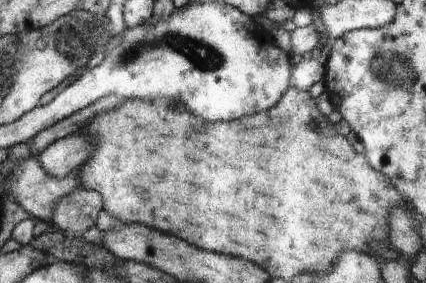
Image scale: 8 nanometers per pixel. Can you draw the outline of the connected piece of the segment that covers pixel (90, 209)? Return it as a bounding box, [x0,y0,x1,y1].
[51,188,103,238]

